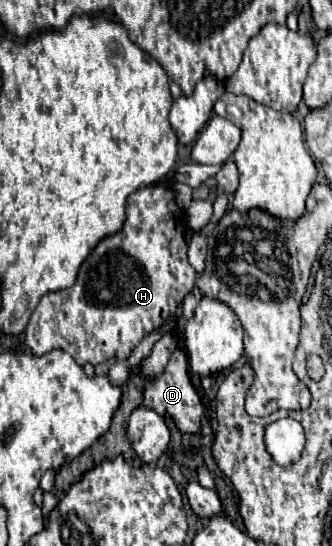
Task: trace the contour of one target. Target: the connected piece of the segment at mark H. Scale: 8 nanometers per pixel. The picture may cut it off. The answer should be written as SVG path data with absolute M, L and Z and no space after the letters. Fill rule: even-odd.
M151 184L127 198L127 220L123 228L103 238L95 250L85 258L79 268L77 280L71 288L45 294L37 308L33 310L29 324L25 328L25 344L35 356L43 356L51 350L65 350L71 358L85 366L87 362L97 366L109 358L125 362L133 348L155 328L159 328L171 314L175 314L177 304L191 292L197 272L187 260L187 242L185 242L187 220L185 214L177 208L171 186Z

